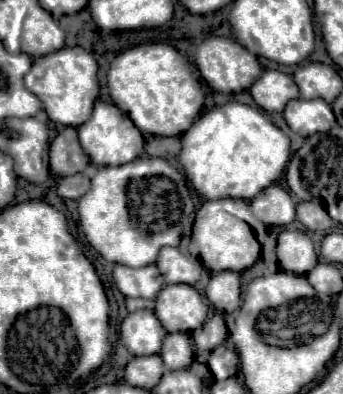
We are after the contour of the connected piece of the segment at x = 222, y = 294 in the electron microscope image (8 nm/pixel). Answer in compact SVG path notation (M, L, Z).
M232 271L214 273L206 287L206 297L216 309L232 313L240 307L240 275Z

